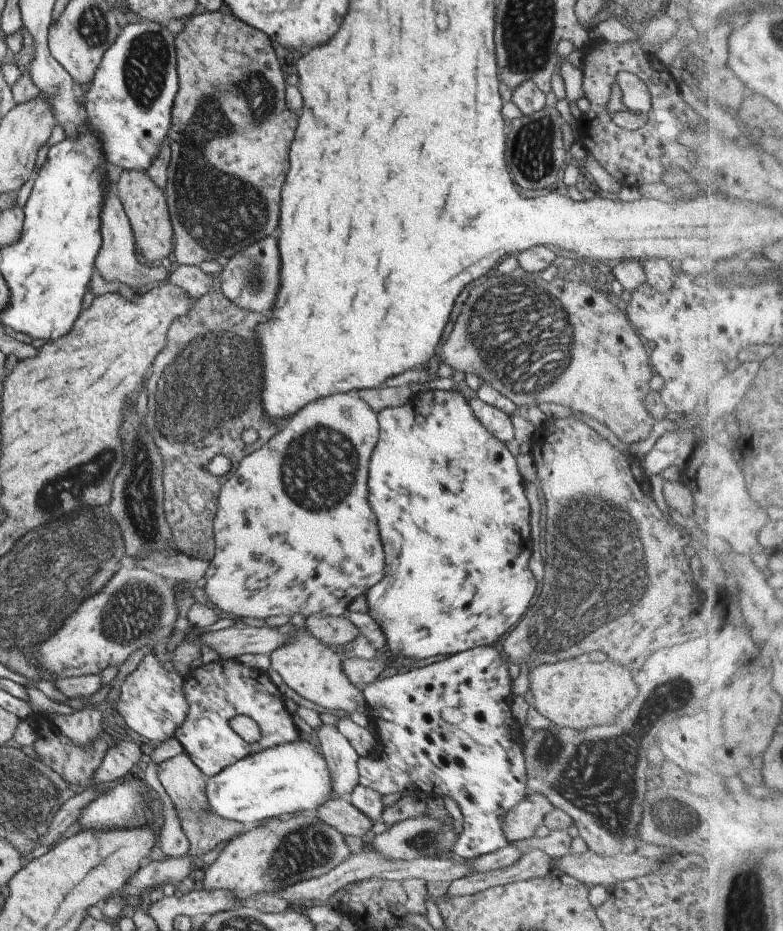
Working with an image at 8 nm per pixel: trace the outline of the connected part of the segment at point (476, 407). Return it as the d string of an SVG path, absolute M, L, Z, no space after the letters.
M478 397L472 398L469 404L472 412L474 412L474 416L482 422L484 428L486 428L492 436L496 436L498 440L504 443L511 442L515 439L511 417L504 414L501 410L498 410L498 408L482 402Z

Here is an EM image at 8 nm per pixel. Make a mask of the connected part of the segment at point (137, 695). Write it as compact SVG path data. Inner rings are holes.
M153 653L146 655L134 672L126 677L121 685L120 702L117 711L122 715L126 725L136 734L148 738L150 742L161 744L175 736L178 726L186 720L188 704L182 692L186 676L176 674L172 669L158 660Z

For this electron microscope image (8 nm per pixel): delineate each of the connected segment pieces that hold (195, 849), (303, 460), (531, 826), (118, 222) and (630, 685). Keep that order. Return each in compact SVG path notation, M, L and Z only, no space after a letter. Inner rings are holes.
M186 752L157 764L157 774L159 781L175 806L182 832L190 840L188 857L198 859L202 854L210 852L224 841L230 841L234 836L246 830L247 826L239 821L223 819L220 816L216 816L216 814L212 814L212 812L206 812L206 808L208 808L207 778L190 760Z
M336 394L328 396L316 402L310 402L302 410L298 410L288 424L282 425L274 436L262 448L251 452L246 458L240 460L240 464L228 475L228 479L223 481L218 497L217 513L213 524L214 535L214 556L209 561L208 570L204 578L206 585L204 591L207 598L215 604L216 608L226 612L230 616L238 619L242 618L268 618L270 616L294 616L302 614L306 619L313 614L323 614L324 616L340 616L344 610L348 610L350 603L360 594L366 594L370 587L378 584L384 576L384 551L380 534L378 534L378 524L376 516L370 510L368 504L368 462L379 438L379 422L377 412L362 398L354 394Z
M534 792L525 797L518 806L509 810L503 817L502 830L508 842L532 838L536 828L543 824L547 814L554 810L554 805L540 792Z
M108 182L106 186L108 188L104 188L106 196L104 196L104 206L102 206L104 210L102 210L101 218L102 246L98 251L98 256L96 256L95 270L98 270L98 274L104 280L108 282L119 281L136 292L144 292L144 290L155 287L155 282L164 284L164 280L171 273L170 269L161 264L141 264L138 261L134 234L129 226L129 218L126 216L115 191L115 182Z
M578 656L554 664L541 664L530 671L532 705L552 725L575 731L600 726L602 718L614 716L624 710L636 696L636 684L628 670L612 662L592 662L588 656Z

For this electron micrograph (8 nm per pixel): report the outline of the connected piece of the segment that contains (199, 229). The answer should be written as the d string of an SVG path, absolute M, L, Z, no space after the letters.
M208 11L204 14L192 15L185 19L182 32L178 32L175 40L177 58L177 74L179 89L171 110L171 127L167 138L170 144L170 162L167 168L167 183L163 190L166 196L168 212L174 228L173 253L180 265L200 266L203 261L216 260L220 265L226 266L229 258L236 256L240 249L248 248L250 244L264 240L266 236L278 234L278 206L280 206L280 190L284 178L288 174L288 148L294 140L296 128L296 112L286 106L286 78L282 74L280 62L271 40L257 28L242 22L231 14L222 14L219 11Z

